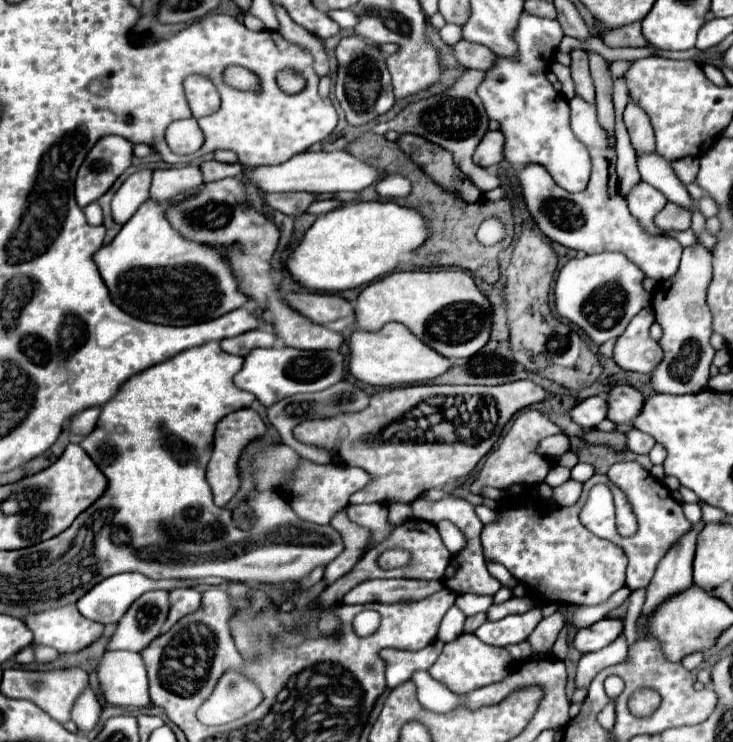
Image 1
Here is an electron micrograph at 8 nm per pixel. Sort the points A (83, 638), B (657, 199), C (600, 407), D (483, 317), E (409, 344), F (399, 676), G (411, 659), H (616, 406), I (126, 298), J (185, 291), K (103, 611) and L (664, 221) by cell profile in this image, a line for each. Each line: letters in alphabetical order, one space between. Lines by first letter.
A
B
C
D
E
F G
H
I J
K
L

